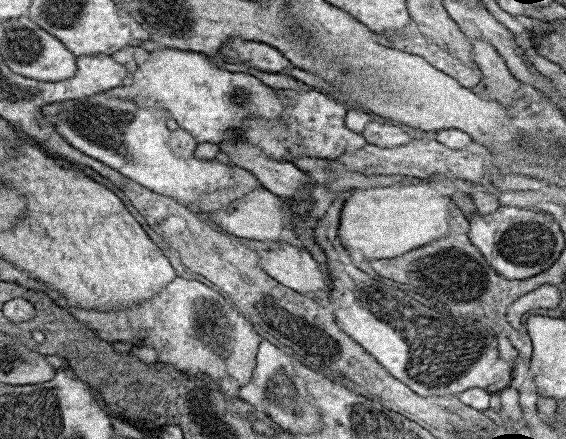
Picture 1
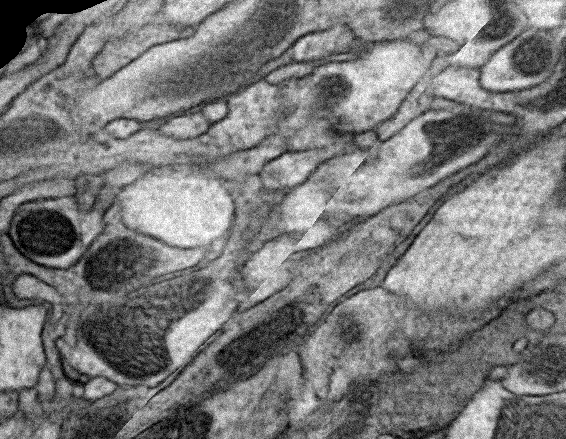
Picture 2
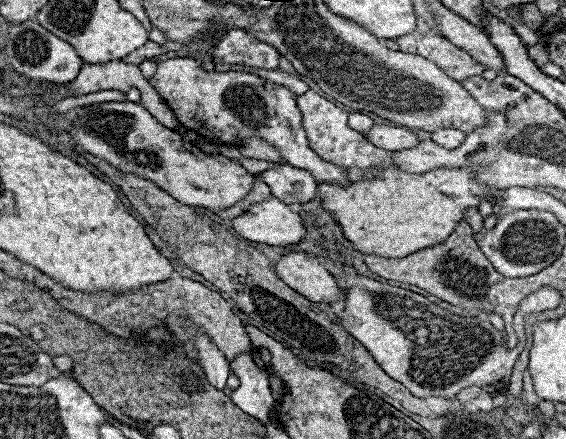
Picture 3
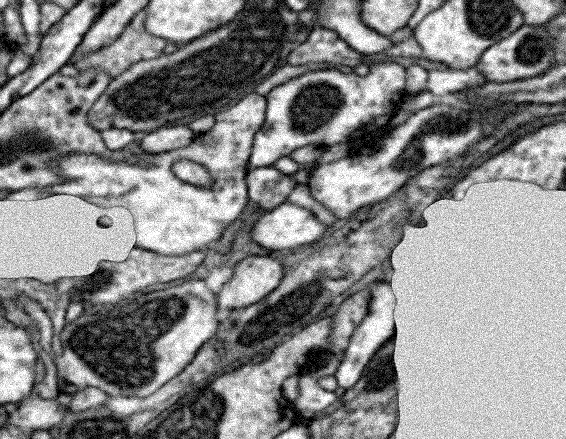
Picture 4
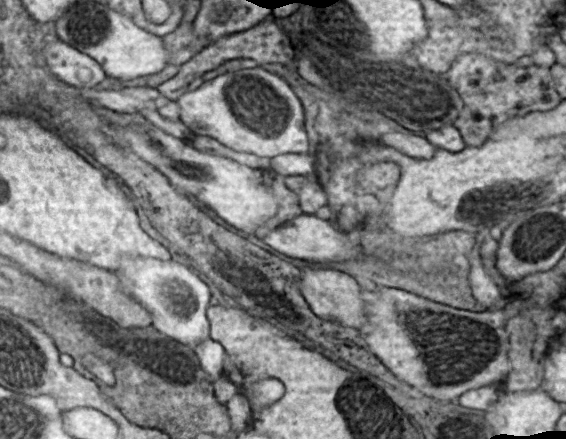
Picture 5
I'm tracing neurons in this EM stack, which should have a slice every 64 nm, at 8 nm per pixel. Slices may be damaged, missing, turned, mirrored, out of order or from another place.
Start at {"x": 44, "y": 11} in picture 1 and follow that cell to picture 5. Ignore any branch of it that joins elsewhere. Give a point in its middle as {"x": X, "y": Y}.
{"x": 127, "y": 53}

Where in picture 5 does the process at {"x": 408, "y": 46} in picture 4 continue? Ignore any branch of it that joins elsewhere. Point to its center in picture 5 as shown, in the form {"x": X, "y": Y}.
{"x": 185, "y": 46}

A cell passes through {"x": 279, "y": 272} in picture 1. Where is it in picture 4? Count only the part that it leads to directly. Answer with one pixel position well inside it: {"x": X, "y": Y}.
{"x": 255, "y": 277}

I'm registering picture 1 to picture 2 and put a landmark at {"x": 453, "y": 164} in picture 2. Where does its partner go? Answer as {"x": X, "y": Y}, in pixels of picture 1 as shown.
{"x": 104, "y": 154}

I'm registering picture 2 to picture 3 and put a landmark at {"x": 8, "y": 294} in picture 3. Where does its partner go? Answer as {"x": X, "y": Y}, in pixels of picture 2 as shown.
{"x": 549, "y": 304}

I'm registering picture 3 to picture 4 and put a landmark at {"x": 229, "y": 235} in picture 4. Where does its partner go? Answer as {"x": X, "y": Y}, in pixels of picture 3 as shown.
{"x": 336, "y": 235}

